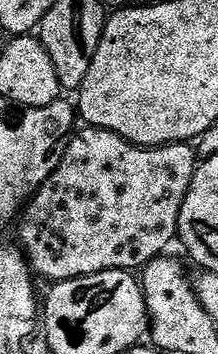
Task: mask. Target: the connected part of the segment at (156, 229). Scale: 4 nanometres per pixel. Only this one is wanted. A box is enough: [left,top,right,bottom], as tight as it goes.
[19,126,198,282]

